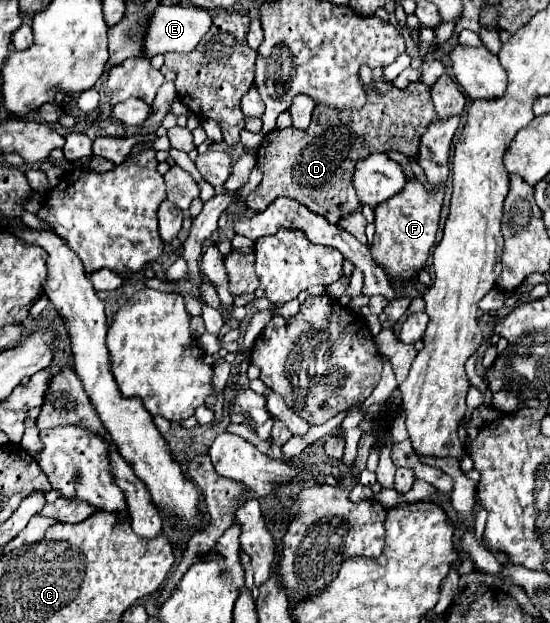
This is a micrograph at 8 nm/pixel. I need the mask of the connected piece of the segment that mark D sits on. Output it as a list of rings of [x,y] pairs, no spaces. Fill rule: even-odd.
[[[375,82],[373,86],[363,86],[367,102],[361,110],[317,106],[307,130],[291,126],[287,130],[269,132],[259,146],[257,158],[263,180],[247,196],[245,204],[251,210],[263,212],[275,198],[287,196],[307,206],[311,212],[325,216],[331,224],[337,224],[343,216],[355,212],[359,208],[359,198],[351,184],[355,160],[369,156],[371,152],[387,150],[401,150],[405,156],[415,156],[419,152],[419,138],[427,130],[429,120],[437,118],[425,84],[413,82],[405,90],[385,82]],[[373,86],[379,94],[373,92]]]

